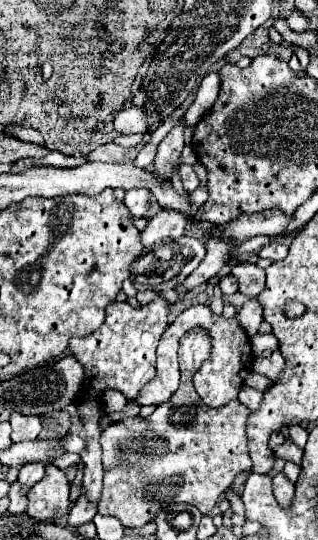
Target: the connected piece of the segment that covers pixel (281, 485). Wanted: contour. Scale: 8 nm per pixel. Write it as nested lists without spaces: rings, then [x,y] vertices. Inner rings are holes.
[[[280,471],[272,477],[274,483],[274,497],[278,499],[278,503],[282,503],[282,507],[290,505],[290,499],[294,497],[294,483],[288,481],[288,477]]]

